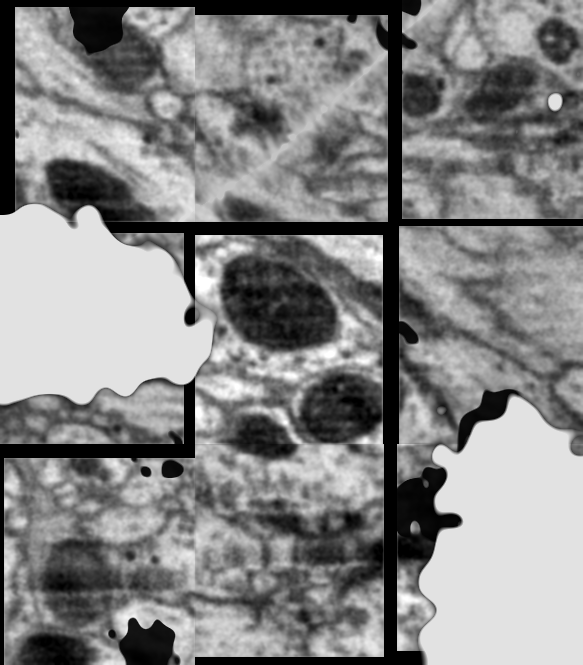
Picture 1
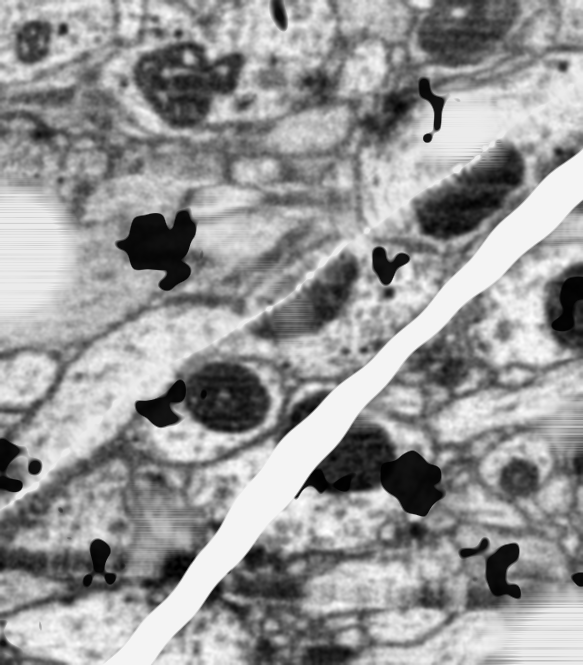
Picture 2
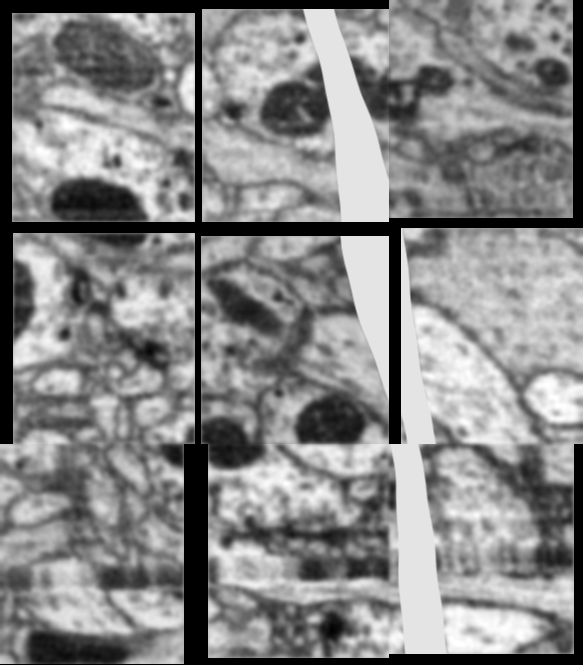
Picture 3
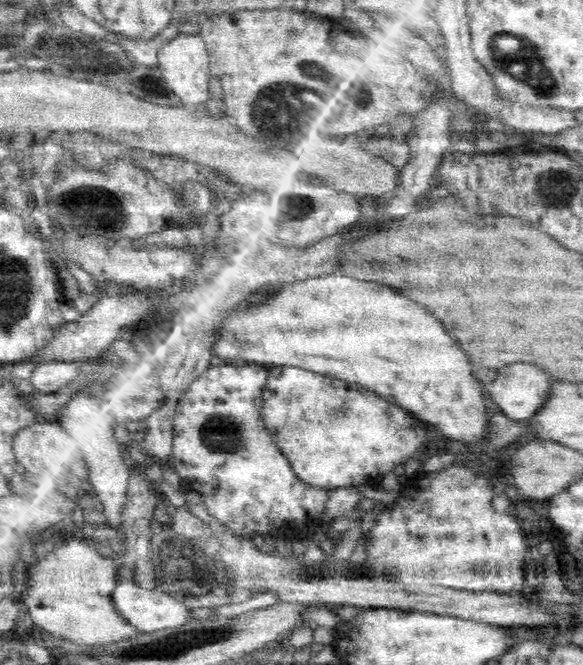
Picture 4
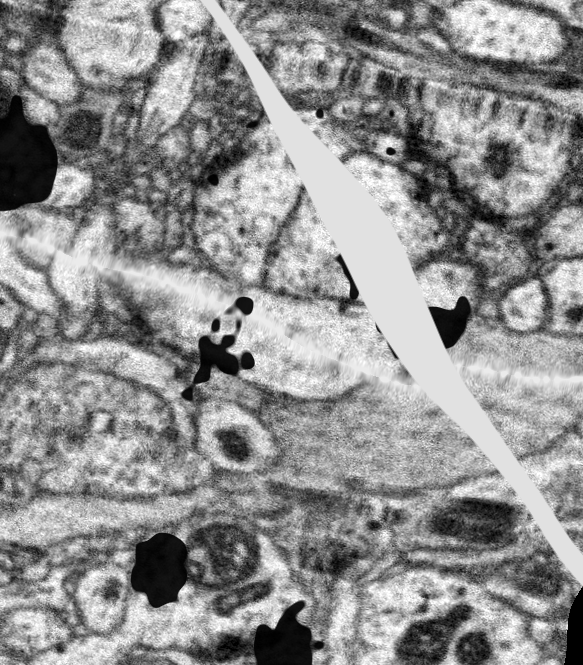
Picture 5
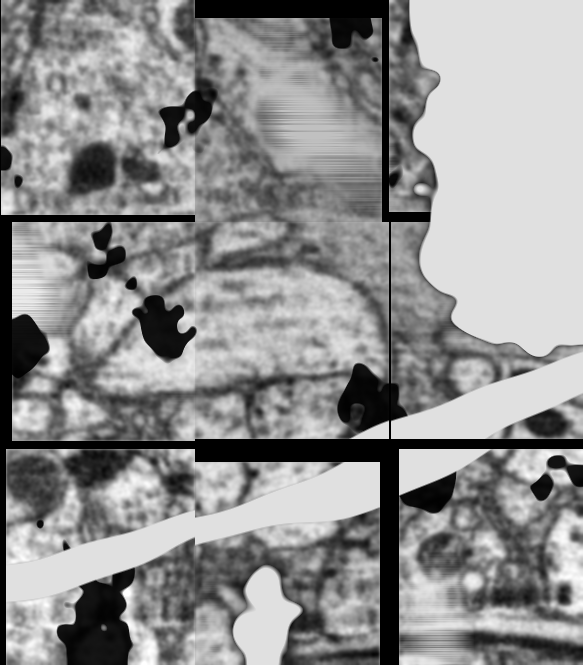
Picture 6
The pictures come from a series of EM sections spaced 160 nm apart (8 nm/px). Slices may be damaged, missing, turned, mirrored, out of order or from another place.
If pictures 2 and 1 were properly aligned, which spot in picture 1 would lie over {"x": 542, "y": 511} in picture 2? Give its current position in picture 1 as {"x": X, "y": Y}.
{"x": 60, "y": 499}

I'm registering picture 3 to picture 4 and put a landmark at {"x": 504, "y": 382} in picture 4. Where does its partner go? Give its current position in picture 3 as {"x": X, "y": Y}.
{"x": 522, "y": 393}

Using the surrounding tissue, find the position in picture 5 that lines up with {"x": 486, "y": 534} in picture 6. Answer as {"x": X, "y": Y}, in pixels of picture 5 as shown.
{"x": 530, "y": 185}

